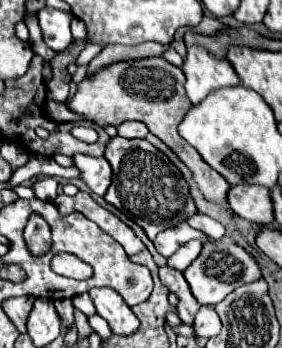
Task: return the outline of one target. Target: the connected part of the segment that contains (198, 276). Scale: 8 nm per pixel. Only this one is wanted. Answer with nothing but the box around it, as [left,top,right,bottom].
[183,238,261,306]

